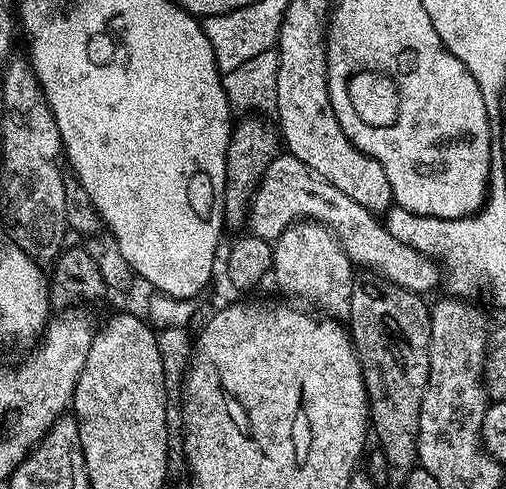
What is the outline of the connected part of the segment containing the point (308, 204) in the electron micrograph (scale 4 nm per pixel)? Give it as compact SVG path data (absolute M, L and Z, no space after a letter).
M285 151L267 167L255 191L249 205L247 229L252 236L272 243L296 221L318 221L328 227L349 262L358 270L376 273L407 291L422 295L429 295L440 281L442 284L443 269L438 262L417 253L413 247L407 247L407 243L399 243L399 239L394 239L391 231L387 231L375 214L367 211L367 207L359 207L355 199L343 195L339 187L331 187L327 179L310 171L307 163L299 163L299 159Z

